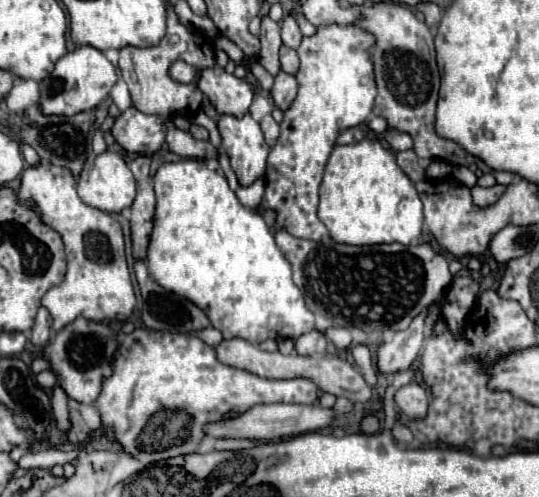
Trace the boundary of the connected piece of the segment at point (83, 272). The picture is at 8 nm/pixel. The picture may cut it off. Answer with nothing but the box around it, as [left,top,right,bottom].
[17,164,135,332]

